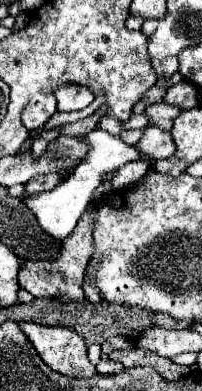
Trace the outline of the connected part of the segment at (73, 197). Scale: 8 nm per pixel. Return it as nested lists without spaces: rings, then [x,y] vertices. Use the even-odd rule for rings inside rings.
[[[95,128],[89,134],[85,134],[85,142],[89,146],[87,158],[81,164],[77,164],[73,168],[73,172],[57,188],[53,188],[49,192],[43,192],[43,194],[37,194],[37,196],[27,200],[27,206],[37,216],[41,228],[47,234],[51,234],[53,238],[57,238],[57,240],[65,240],[73,232],[73,228],[77,226],[77,222],[83,216],[85,208],[93,202],[95,190],[107,180],[109,174],[117,172],[123,164],[133,162],[133,160],[151,160],[153,162],[153,158],[137,152],[135,146],[129,146],[129,144],[121,142],[117,136],[111,136],[109,132],[99,130],[99,128]]]

